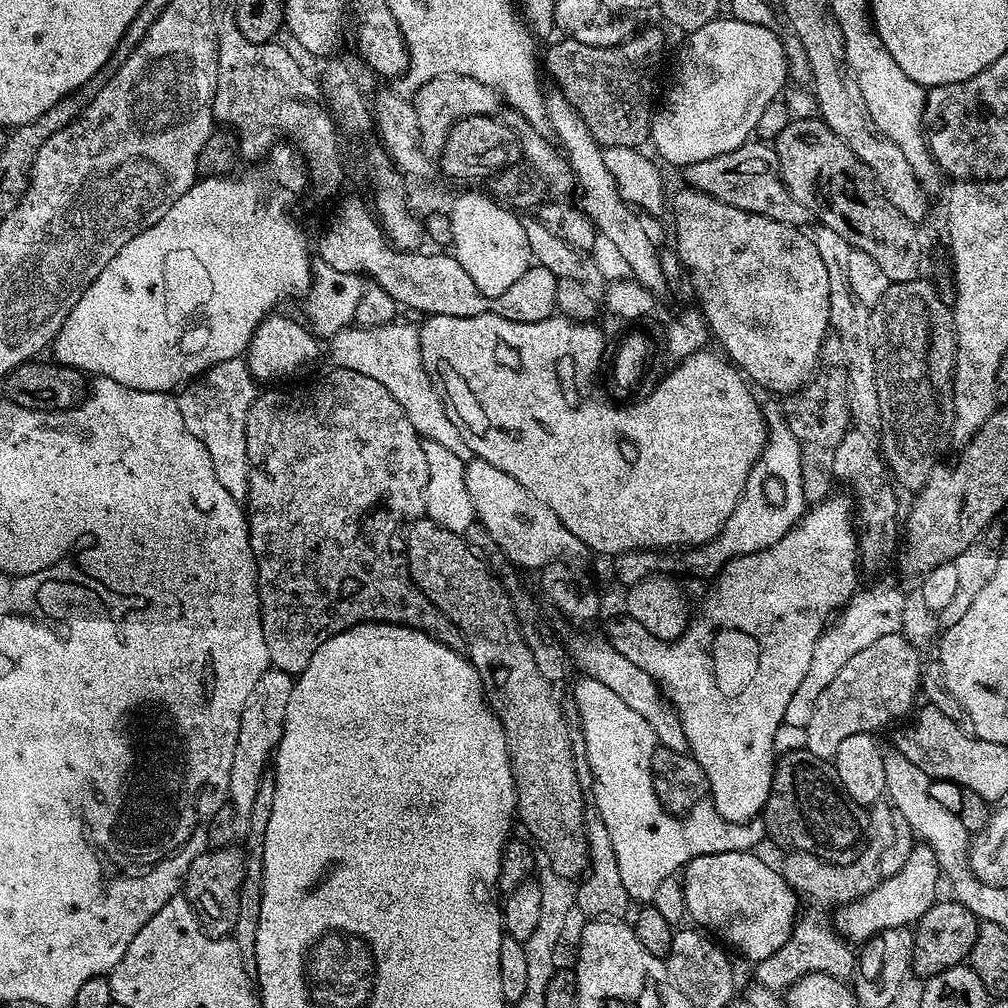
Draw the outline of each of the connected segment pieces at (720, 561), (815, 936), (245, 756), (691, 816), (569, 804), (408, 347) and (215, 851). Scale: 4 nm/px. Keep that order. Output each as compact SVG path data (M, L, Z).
M749 482L744 488L744 492L738 498L738 506L734 506L734 514L726 518L722 530L714 539L707 540L705 544L697 544L689 547L688 552L681 558L680 564L688 572L693 572L700 580L711 581L719 576L729 560L735 556L745 556L751 552L757 552L763 548L769 548L774 542L778 542L784 537L784 533L797 523L802 512L802 497L797 487L792 483L784 488L784 505L779 508L772 504L768 497L768 492L762 485L756 482Z
M797 923L792 930L792 934L788 941L786 941L786 943L772 956L766 957L755 965L756 976L760 979L757 981L766 988L771 988L773 990L787 990L791 988L797 980L800 980L803 976L809 976L812 972L824 972L827 976L835 976L837 978L851 977L856 967L858 956L855 951L852 953L847 946L849 947L849 945L845 943L845 941L841 939L831 927L828 929L823 928L820 924Z
M269 670L258 678L258 686L250 690L250 698L246 698L246 706L242 710L242 722L238 730L238 746L234 746L234 762L230 766L230 786L228 800L236 809L236 815L246 818L254 806L254 798L258 798L260 783L267 766L273 759L276 747L280 745L284 719L286 718L286 702L290 702L290 690L293 677L286 672Z
M584 676L572 688L572 700L576 703L576 712L580 715L580 732L584 746L584 757L588 759L592 771L590 792L596 795L594 812L610 832L610 839L617 855L618 874L622 874L622 886L626 886L629 901L648 902L652 895L664 884L667 876L681 871L702 854L722 854L723 852L747 852L755 849L760 839L765 839L766 829L763 819L749 820L746 824L730 822L718 814L715 804L701 802L679 816L668 811L660 803L658 794L652 785L652 755L658 747L654 730L635 710L630 710L614 690L602 686L594 678Z
M429 518L413 519L411 524L408 552L406 551L408 573L420 587L422 594L426 594L432 605L442 610L442 614L446 614L446 618L450 618L450 622L454 622L454 626L458 626L458 630L464 635L466 655L482 678L484 696L492 707L492 713L503 719L508 761L516 783L519 823L520 820L524 823L525 830L529 832L527 835L534 841L535 847L544 851L544 856L548 859L547 867L563 880L575 881L587 873L589 866L587 830L584 826L586 792L580 786L575 772L575 754L572 753L574 737L568 729L564 708L552 689L555 688L553 681L542 678L538 665L534 663L534 654L530 654L530 646L526 646L520 633L507 587L501 584L499 576L484 560L480 561L476 557L477 549L463 535L452 533Z
M391 322L372 327L349 326L331 337L332 364L337 368L358 370L366 378L378 378L406 410L406 418L414 422L414 430L424 440L440 442L457 453L465 451L464 439L456 423L450 418L444 397L433 380L428 377L422 362L420 330L414 323Z
M236 846L212 848L198 854L190 862L188 872L184 875L182 895L190 902L200 920L200 927L209 936L227 937L233 930L238 917L239 892L244 878L245 853Z

